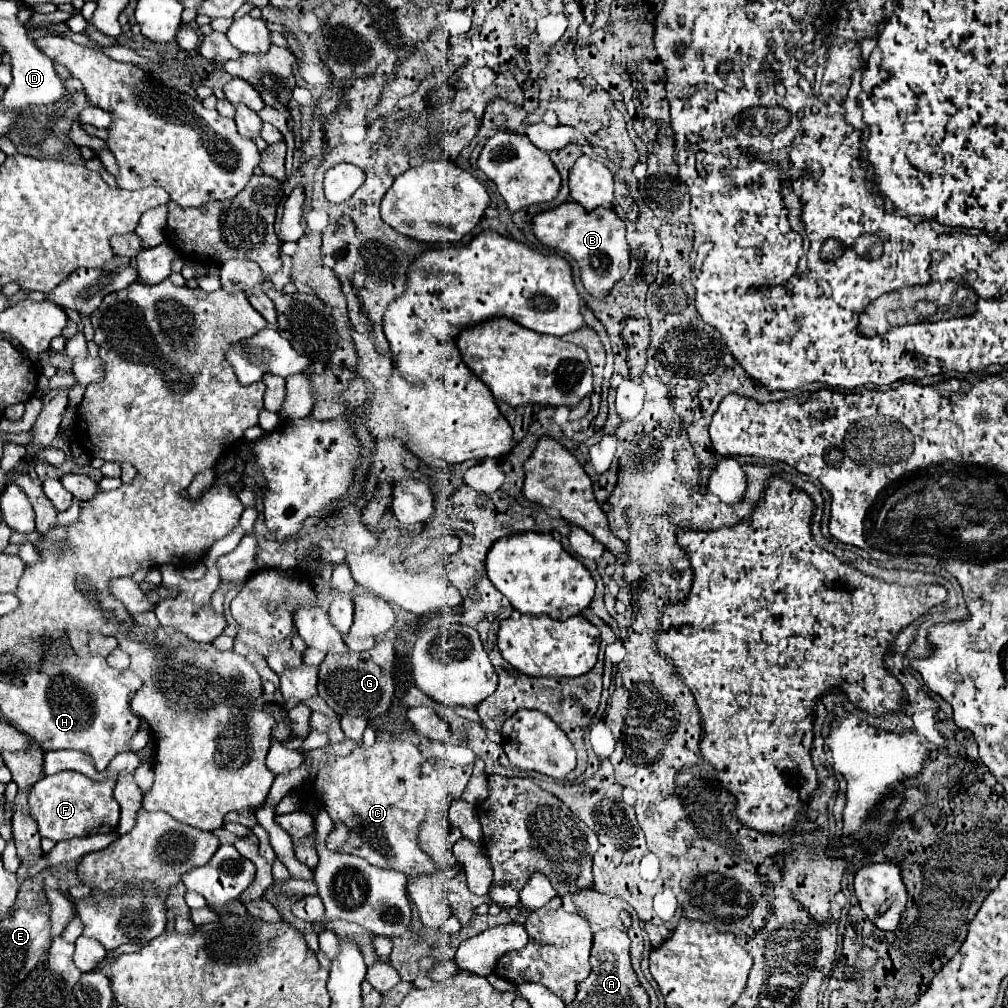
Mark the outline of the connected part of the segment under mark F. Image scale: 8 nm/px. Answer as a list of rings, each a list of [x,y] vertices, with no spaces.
[[[58,772],[52,776],[40,778],[30,790],[30,814],[38,822],[38,830],[42,838],[50,838],[54,842],[70,840],[76,836],[90,834],[110,834],[118,826],[120,806],[114,800],[114,776],[108,776],[104,782],[92,782],[92,778],[80,772]]]

